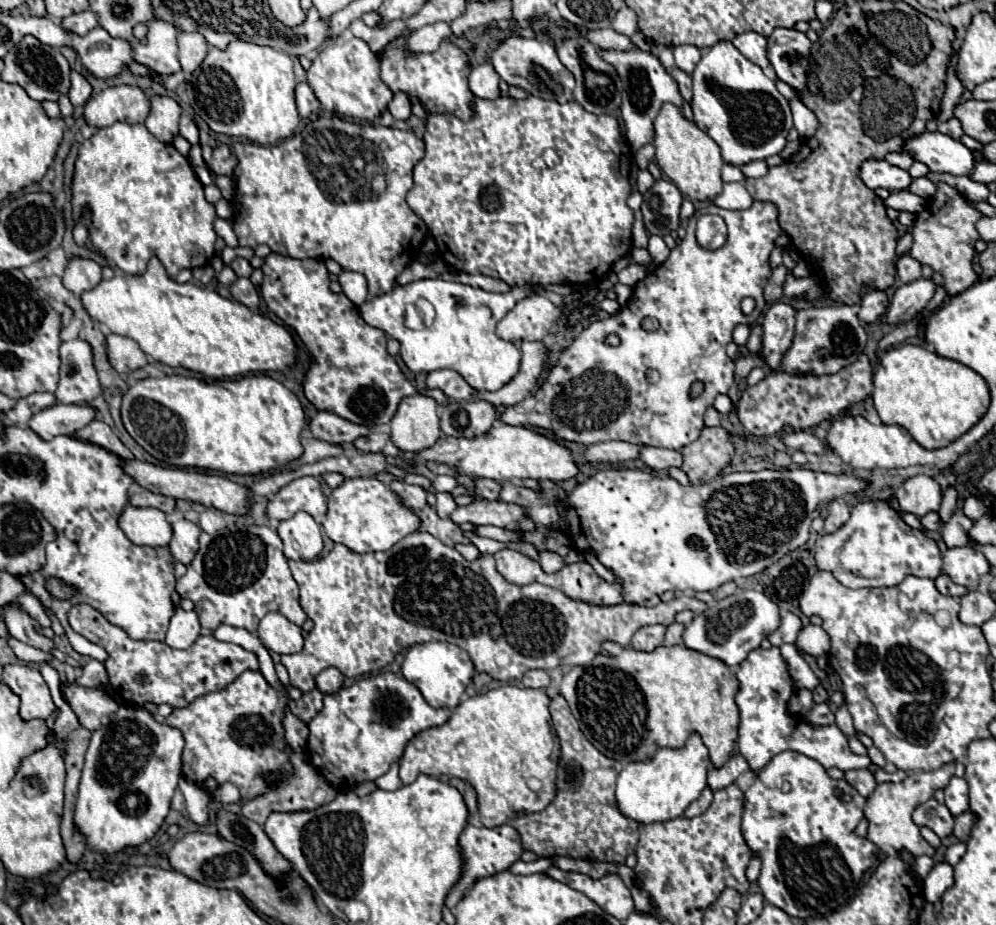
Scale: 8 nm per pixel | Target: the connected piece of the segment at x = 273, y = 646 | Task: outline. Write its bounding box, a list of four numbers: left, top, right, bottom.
[257,612,303,654]

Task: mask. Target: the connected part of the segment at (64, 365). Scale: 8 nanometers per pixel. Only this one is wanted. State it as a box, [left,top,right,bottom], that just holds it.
[55,340,101,404]

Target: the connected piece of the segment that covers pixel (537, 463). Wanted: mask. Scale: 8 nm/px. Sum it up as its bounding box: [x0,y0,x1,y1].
[421,424,579,482]

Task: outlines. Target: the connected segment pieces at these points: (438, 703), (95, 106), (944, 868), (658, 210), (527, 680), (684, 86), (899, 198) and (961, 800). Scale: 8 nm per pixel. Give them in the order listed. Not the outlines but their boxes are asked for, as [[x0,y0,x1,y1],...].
[[401,642,473,710],[85,86,149,126],[923,860,953,904],[643,180,683,236],[523,670,551,690],[671,66,691,102],[884,192,925,214],[945,776,969,816]]

